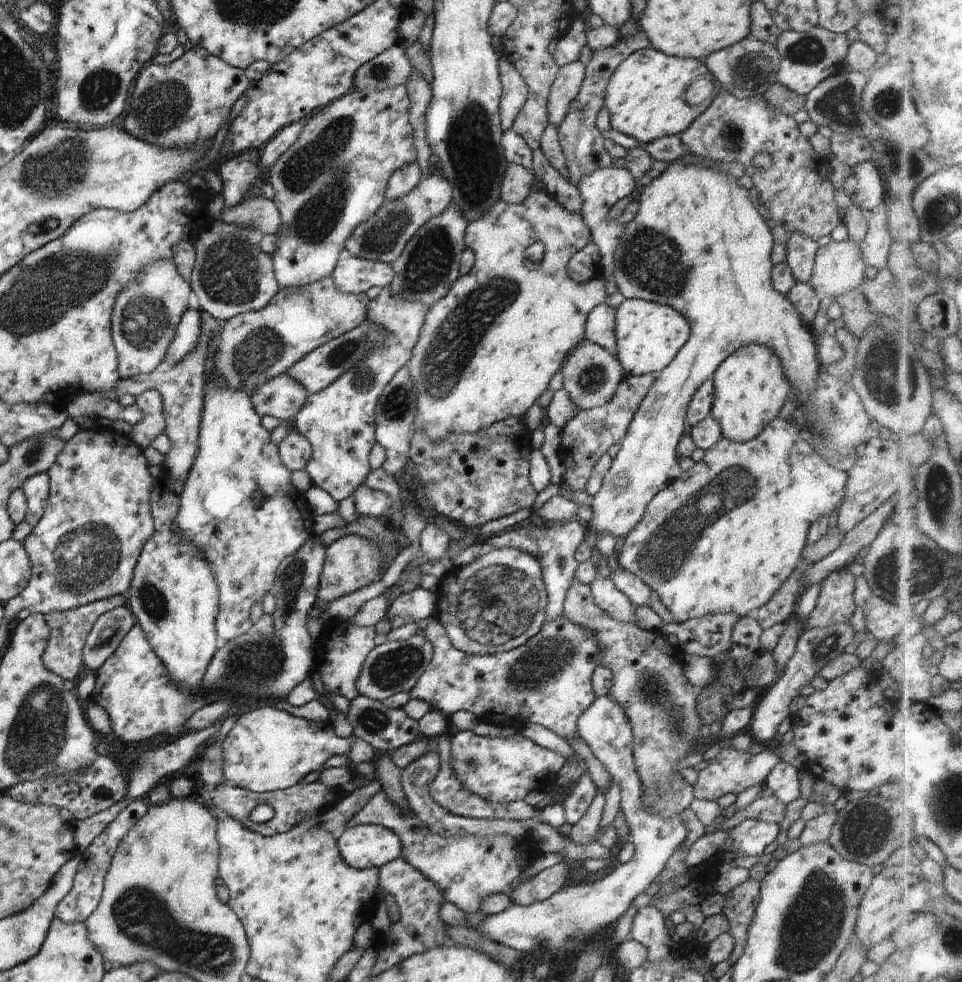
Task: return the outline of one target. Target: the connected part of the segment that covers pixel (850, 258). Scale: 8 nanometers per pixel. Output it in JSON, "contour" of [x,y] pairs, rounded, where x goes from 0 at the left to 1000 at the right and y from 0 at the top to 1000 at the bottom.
{"contour":[[[884,243],[873,246],[864,244],[859,251],[851,251],[840,289],[848,299],[856,302],[865,301],[868,307],[872,301],[891,296],[892,291],[903,282],[903,279],[903,274],[896,264],[895,248]]]}

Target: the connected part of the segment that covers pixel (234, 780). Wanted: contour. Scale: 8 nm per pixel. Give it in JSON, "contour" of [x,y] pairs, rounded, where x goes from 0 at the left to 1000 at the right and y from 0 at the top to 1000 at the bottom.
{"contour":[[[277,719],[247,730],[245,737],[231,756],[231,785],[235,796],[264,808],[275,809],[280,805],[304,802],[324,786],[335,785],[335,780],[346,770],[360,770],[366,763],[368,752],[351,751],[343,733],[324,735],[318,731],[304,729],[297,723]]]}

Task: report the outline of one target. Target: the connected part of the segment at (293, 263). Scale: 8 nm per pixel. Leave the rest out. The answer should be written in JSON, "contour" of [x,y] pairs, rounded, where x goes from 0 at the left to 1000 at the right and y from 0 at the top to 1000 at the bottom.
{"contour":[[[410,88],[410,90],[397,92],[397,94],[393,94],[393,92],[385,94],[385,92],[367,91],[359,98],[337,108],[326,117],[319,119],[318,126],[316,126],[316,132],[312,134],[310,143],[308,143],[308,145],[297,153],[297,156],[289,161],[287,167],[280,172],[281,180],[278,185],[281,186],[287,195],[284,206],[291,217],[291,222],[293,224],[293,236],[287,238],[287,246],[289,246],[289,248],[287,248],[287,257],[282,260],[286,285],[292,294],[326,289],[326,287],[331,287],[331,285],[335,285],[335,283],[344,281],[347,273],[349,273],[351,265],[359,259],[360,244],[364,242],[364,238],[366,238],[368,232],[371,232],[374,228],[377,228],[387,222],[389,216],[391,216],[400,206],[400,197],[405,179],[407,179],[414,171],[424,169],[426,165],[431,165],[433,163],[432,153],[430,153],[428,128],[426,128],[425,124],[424,108],[426,108],[426,103],[424,102],[421,88]]]}

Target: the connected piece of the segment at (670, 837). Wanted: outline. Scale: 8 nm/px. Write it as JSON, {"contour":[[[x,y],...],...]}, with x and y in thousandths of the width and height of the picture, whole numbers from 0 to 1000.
{"contour":[[[632,709],[620,711],[599,735],[604,754],[615,764],[615,768],[632,784],[634,792],[644,800],[644,823],[654,841],[654,856],[659,859],[659,872],[651,880],[642,882],[630,894],[616,894],[614,898],[590,902],[564,919],[550,923],[532,921],[528,927],[509,931],[495,944],[500,953],[552,974],[562,966],[580,969],[600,968],[629,945],[638,941],[655,924],[661,912],[676,906],[679,898],[689,888],[700,870],[709,862],[715,849],[726,843],[715,829],[690,833],[669,825],[665,816],[667,800],[659,780],[659,747],[649,719]]]}

